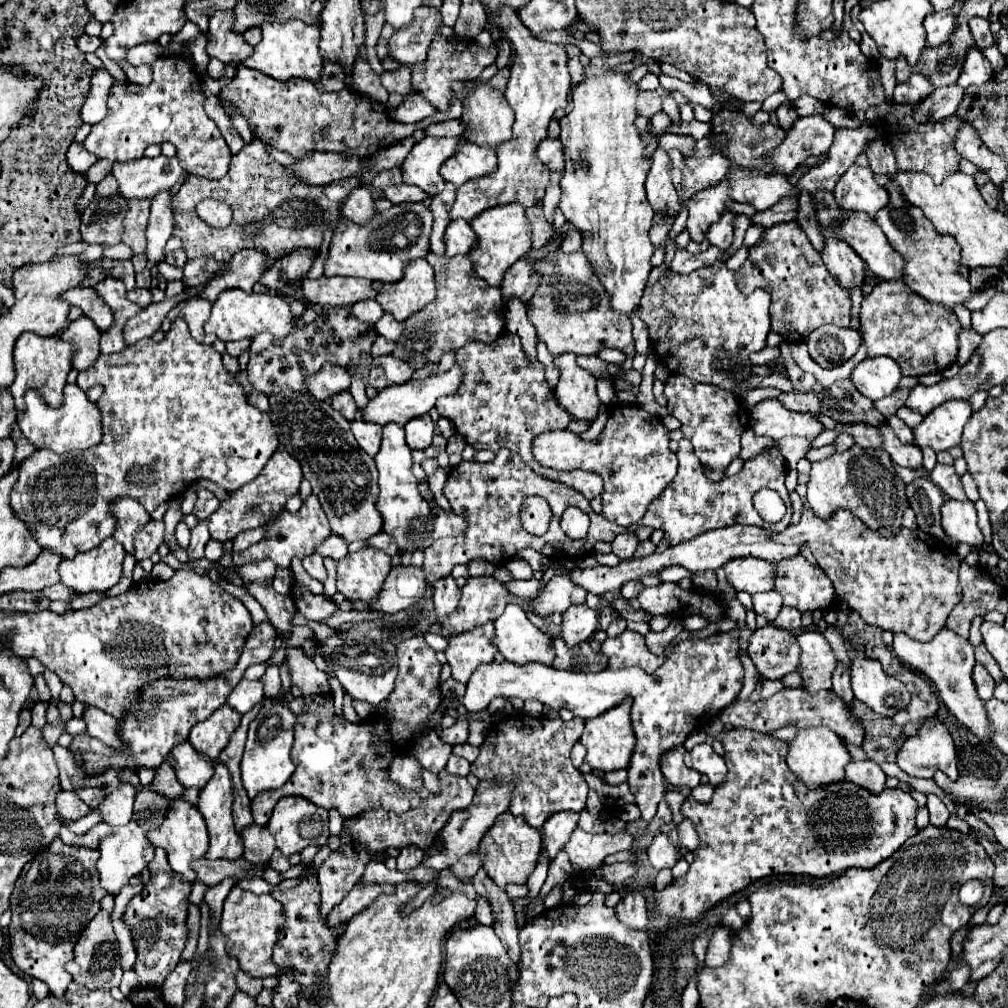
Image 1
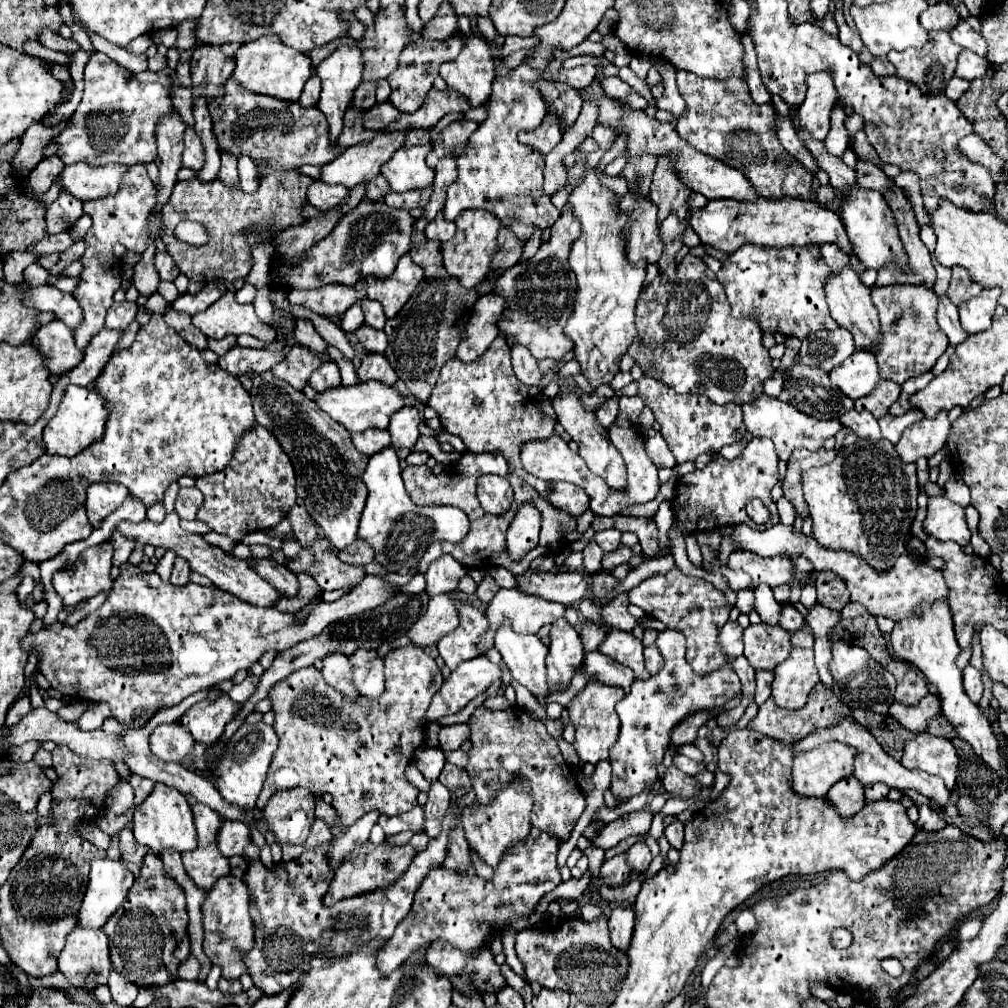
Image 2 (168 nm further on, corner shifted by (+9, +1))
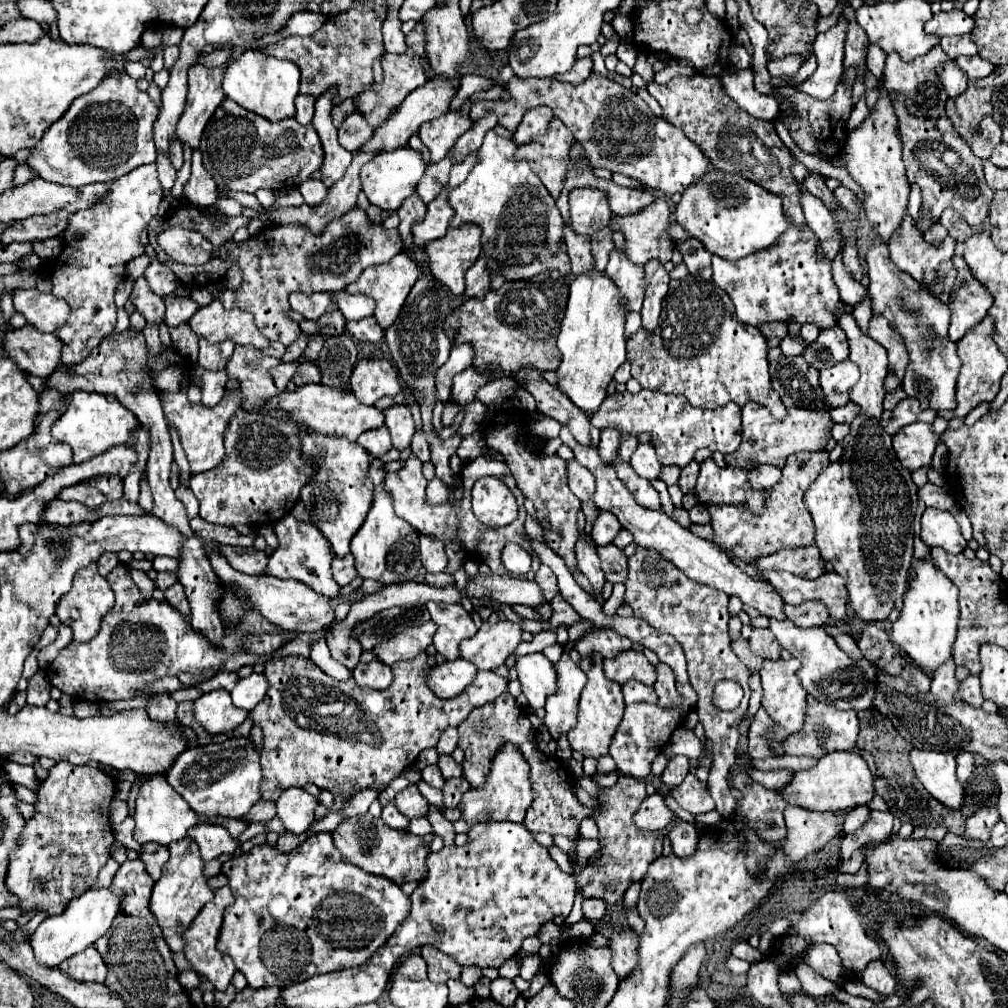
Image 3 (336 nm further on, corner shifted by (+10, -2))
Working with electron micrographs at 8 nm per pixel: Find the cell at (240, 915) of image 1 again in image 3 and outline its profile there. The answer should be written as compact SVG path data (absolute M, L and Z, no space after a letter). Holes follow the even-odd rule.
M228 885L216 889L214 901L210 901L210 905L202 907L202 913L198 913L198 917L190 925L190 931L186 931L186 953L184 953L186 959L192 963L196 973L202 973L204 977L208 977L208 981L212 981L214 987L220 989L220 991L224 991L230 985L232 975L236 973L234 961L228 955L222 955L216 949L216 943L218 943L218 937L220 937L220 929L222 929L222 913L232 903L234 903L234 895L232 895Z

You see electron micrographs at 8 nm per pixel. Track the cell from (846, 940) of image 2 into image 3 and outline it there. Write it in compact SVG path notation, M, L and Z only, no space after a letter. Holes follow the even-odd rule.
M818 943L812 945L808 949L808 953L804 955L806 965L810 965L816 973L820 973L822 977L836 981L836 983L846 983L846 975L844 969L840 965L840 957L838 957L838 949L830 943Z

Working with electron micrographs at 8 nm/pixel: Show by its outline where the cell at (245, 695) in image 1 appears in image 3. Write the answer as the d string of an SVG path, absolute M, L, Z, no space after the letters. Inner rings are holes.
M252 673L250 677L240 679L230 695L232 695L232 701L234 701L236 707L252 711L262 701L266 691L268 691L266 677L258 675L258 673Z

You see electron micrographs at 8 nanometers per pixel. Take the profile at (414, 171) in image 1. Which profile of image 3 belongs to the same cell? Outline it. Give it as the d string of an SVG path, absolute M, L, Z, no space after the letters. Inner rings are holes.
M402 147L390 153L374 155L374 159L370 159L362 167L362 189L372 205L378 205L384 211L396 211L404 203L404 199L414 193L416 185L424 175L426 175L426 163L422 155L412 147Z

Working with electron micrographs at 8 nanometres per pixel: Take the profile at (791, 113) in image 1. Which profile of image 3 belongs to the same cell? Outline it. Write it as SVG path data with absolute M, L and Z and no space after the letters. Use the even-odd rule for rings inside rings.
M808 173L808 175L806 175L806 179L804 179L804 187L806 187L812 195L820 197L828 209L836 209L836 207L838 207L838 203L834 201L832 191L824 185L824 177L822 177L822 175Z

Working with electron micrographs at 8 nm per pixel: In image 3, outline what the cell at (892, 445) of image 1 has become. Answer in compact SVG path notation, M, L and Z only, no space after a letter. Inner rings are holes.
M850 401L850 405L832 409L832 411L830 411L830 417L832 417L836 423L848 423L848 425L850 425L852 419L854 419L854 415L858 415L858 413L860 413L860 405L856 405L856 403Z

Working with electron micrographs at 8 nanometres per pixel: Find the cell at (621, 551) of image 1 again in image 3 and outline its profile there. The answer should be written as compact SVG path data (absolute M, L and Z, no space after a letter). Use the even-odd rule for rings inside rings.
M604 511L604 513L600 513L600 517L596 519L596 523L592 527L592 539L596 545L610 545L620 529L622 529L622 525L618 523L618 519L612 513Z

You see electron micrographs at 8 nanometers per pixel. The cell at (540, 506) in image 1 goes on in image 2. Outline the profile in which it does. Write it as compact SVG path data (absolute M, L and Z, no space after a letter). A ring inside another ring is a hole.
M529 504L521 506L515 520L507 530L507 550L509 556L519 562L531 548L537 546L539 538L539 512Z

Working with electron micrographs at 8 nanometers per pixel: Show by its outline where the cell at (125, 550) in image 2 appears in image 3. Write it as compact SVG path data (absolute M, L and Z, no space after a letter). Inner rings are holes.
M104 553L98 559L98 573L102 573L104 577L118 565L118 555L116 553Z

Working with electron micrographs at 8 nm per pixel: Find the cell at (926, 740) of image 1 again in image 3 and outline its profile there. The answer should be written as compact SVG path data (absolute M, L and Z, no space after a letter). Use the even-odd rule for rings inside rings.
M912 749L910 763L924 789L946 807L958 809L964 801L964 791L956 777L956 759L952 753Z

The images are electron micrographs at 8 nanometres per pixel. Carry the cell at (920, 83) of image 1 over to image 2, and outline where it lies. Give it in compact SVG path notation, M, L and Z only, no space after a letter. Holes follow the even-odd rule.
M877 56L877 58L871 62L871 70L873 70L877 76L893 76L893 74L895 74L893 64L891 64L885 56Z

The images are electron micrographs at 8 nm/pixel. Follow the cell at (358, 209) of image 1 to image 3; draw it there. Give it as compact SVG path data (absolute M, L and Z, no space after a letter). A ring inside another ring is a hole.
M308 179L302 185L298 185L298 189L300 189L306 205L310 205L310 207L322 205L322 201L328 195L328 187L322 181L318 181L318 179Z

